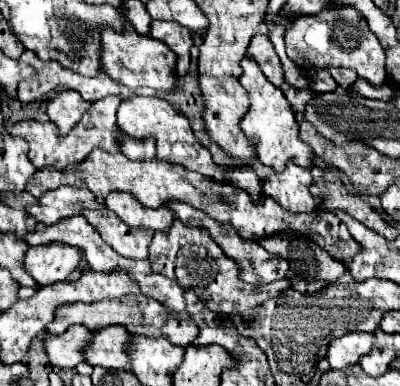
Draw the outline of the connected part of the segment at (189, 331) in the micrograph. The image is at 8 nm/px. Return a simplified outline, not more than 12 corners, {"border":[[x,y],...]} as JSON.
{"border":[[144,295],[62,305],[46,333],[122,325],[188,347],[198,325]]}

